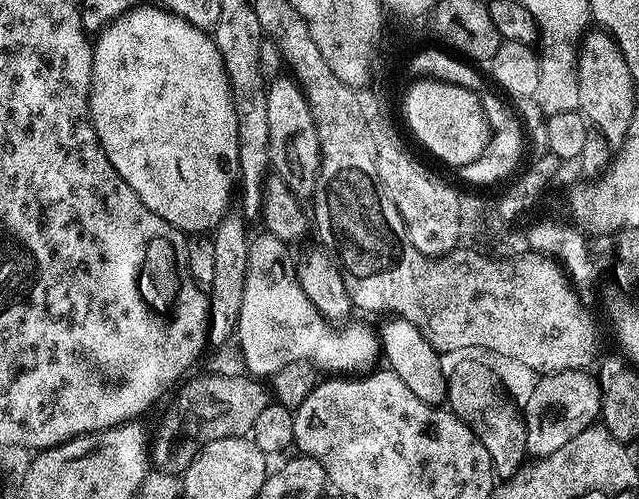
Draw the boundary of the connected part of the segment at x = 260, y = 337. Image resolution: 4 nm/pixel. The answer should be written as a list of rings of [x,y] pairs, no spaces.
[[[260,232],[259,235],[252,237],[250,239],[251,247],[249,248],[249,264],[247,265],[247,271],[245,272],[245,296],[241,296],[241,312],[239,313],[239,325],[237,327],[237,342],[239,338],[239,350],[241,353],[243,353],[243,362],[245,365],[247,365],[246,373],[251,376],[263,376],[259,374],[264,374],[264,376],[270,376],[272,374],[276,374],[277,371],[279,371],[281,368],[285,368],[285,364],[289,364],[290,362],[308,362],[310,366],[315,367],[316,371],[323,372],[323,370],[328,370],[326,373],[331,376],[355,376],[358,375],[360,372],[367,372],[372,369],[376,365],[375,357],[379,358],[381,354],[381,347],[380,347],[380,335],[376,333],[375,330],[371,331],[369,327],[362,326],[359,322],[351,322],[348,321],[346,324],[348,326],[343,326],[338,330],[338,325],[332,324],[328,319],[324,318],[322,314],[320,314],[319,309],[313,304],[313,300],[309,300],[309,296],[305,296],[305,292],[301,292],[301,284],[297,280],[297,272],[295,271],[295,263],[296,259],[294,257],[291,258],[291,250],[292,247],[288,245],[286,242],[282,242],[281,240],[277,240],[277,236],[273,236],[272,234],[266,233],[266,232]]]

